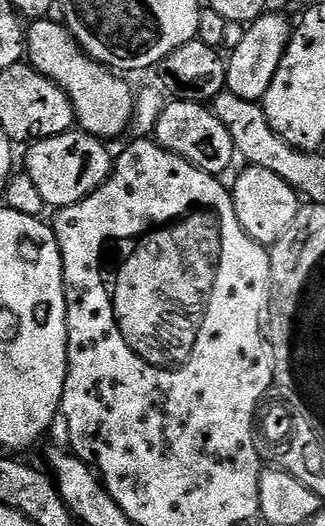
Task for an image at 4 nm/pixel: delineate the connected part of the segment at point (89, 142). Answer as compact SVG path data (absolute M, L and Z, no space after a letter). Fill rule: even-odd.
M70 130L42 140L34 140L24 149L25 168L24 175L35 182L39 189L39 195L50 209L75 206L83 198L87 198L103 182L107 182L109 175L113 173L115 163L114 153L109 153L110 145L100 136L92 136L89 132Z

